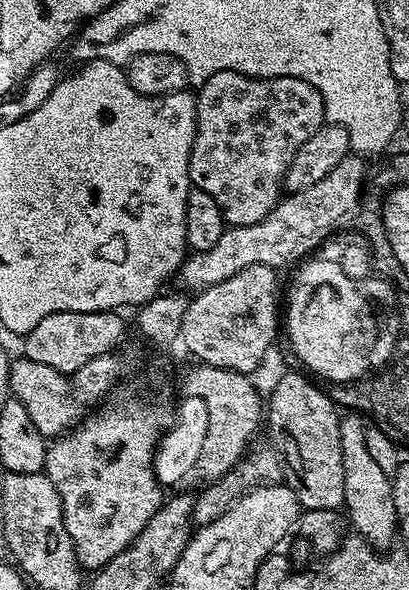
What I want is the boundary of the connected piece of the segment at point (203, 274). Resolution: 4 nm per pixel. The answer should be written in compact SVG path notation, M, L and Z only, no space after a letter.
M349 154L314 186L299 192L291 192L285 198L279 199L277 206L258 224L243 228L227 227L226 233L220 238L220 242L216 242L216 246L212 246L212 250L190 252L187 255L176 273L176 280L183 284L181 286L183 289L197 294L216 282L224 282L224 278L232 278L232 274L240 274L240 270L248 266L268 266L278 269L293 265L293 260L301 261L309 257L327 239L328 234L335 231L334 224L340 223L345 216L350 216L357 210L358 199L362 196L362 160L361 155Z

